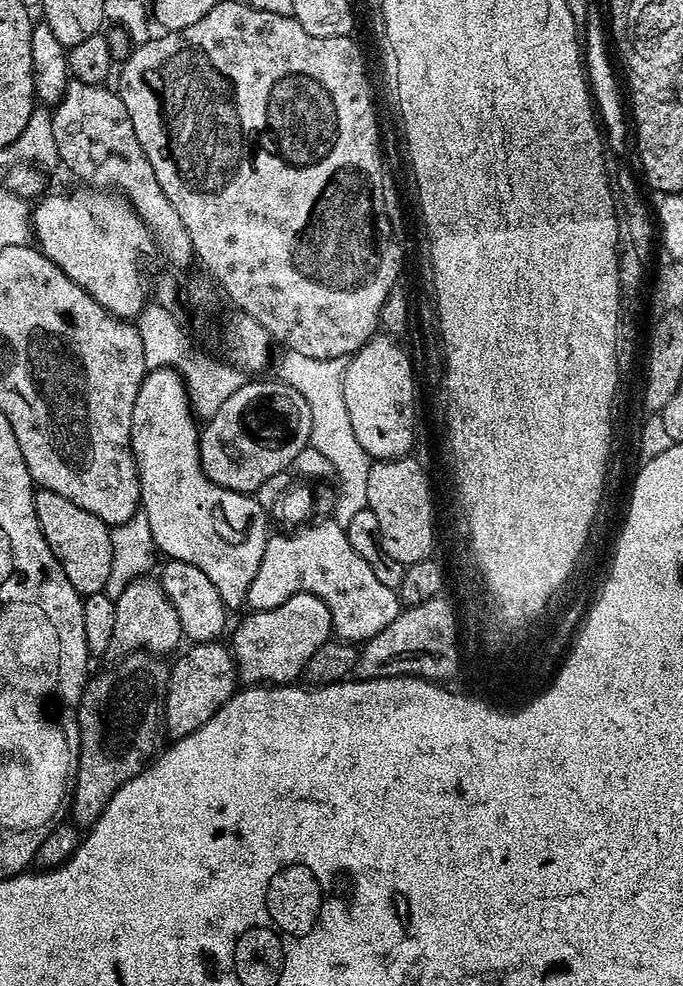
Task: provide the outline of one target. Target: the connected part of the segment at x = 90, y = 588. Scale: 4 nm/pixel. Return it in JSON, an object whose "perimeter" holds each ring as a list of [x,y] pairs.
{"perimeter":[[[39,489],[35,493],[34,510],[38,514],[38,526],[49,543],[54,557],[61,563],[70,578],[74,590],[82,597],[95,592],[103,592],[106,578],[110,578],[110,558],[112,557],[112,528],[100,518],[90,514],[80,506],[70,502],[70,498],[62,498],[62,494],[54,494],[54,490]]]}

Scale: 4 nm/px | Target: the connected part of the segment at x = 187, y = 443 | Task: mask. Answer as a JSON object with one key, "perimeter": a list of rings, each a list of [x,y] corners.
{"perimeter":[[[153,368],[147,373],[138,390],[138,398],[134,398],[134,418],[130,418],[130,438],[132,439],[132,453],[136,455],[136,470],[140,474],[140,508],[146,514],[146,519],[150,522],[150,534],[154,534],[154,542],[157,549],[169,560],[181,560],[190,562],[190,566],[198,566],[210,582],[214,582],[214,590],[222,598],[225,609],[244,608],[248,598],[248,587],[250,582],[254,582],[254,574],[258,574],[258,566],[262,562],[262,554],[266,550],[266,542],[270,535],[268,529],[269,513],[261,506],[255,495],[246,492],[235,492],[229,488],[223,488],[213,482],[202,470],[200,461],[200,433],[197,417],[192,410],[192,403],[188,401],[188,390],[184,386],[184,378],[175,368]]]}

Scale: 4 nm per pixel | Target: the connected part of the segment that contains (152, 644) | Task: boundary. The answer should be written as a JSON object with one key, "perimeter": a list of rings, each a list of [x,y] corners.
{"perimeter":[[[145,578],[130,582],[115,602],[114,635],[110,638],[109,657],[123,658],[132,652],[175,653],[181,647],[180,640],[183,641],[185,635],[178,622],[178,612],[174,610],[170,598],[166,598],[159,579]]]}

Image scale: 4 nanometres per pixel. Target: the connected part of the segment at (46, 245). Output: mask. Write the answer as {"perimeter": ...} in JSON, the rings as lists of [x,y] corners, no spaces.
{"perimeter":[[[88,186],[77,189],[69,196],[45,195],[36,205],[41,204],[31,209],[35,243],[54,266],[78,282],[111,316],[131,321],[150,300],[150,276],[148,280],[144,263],[157,251],[152,231],[123,196]]]}

